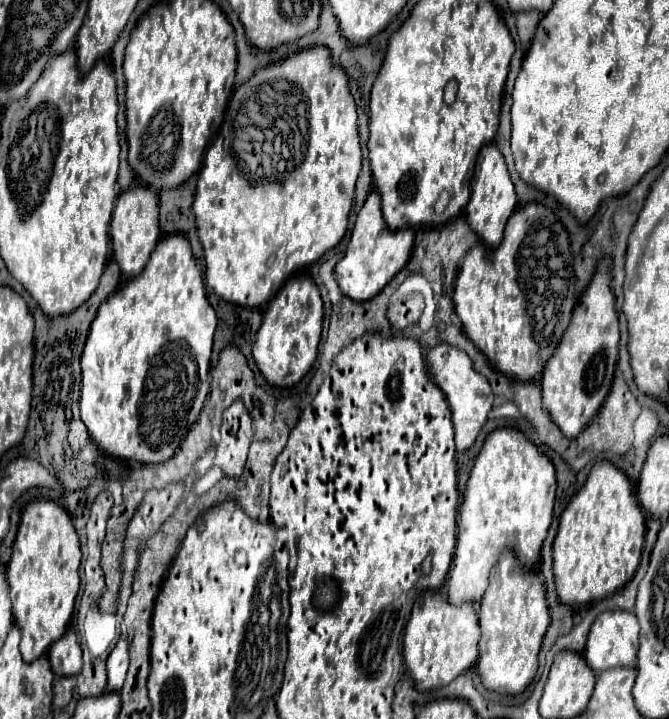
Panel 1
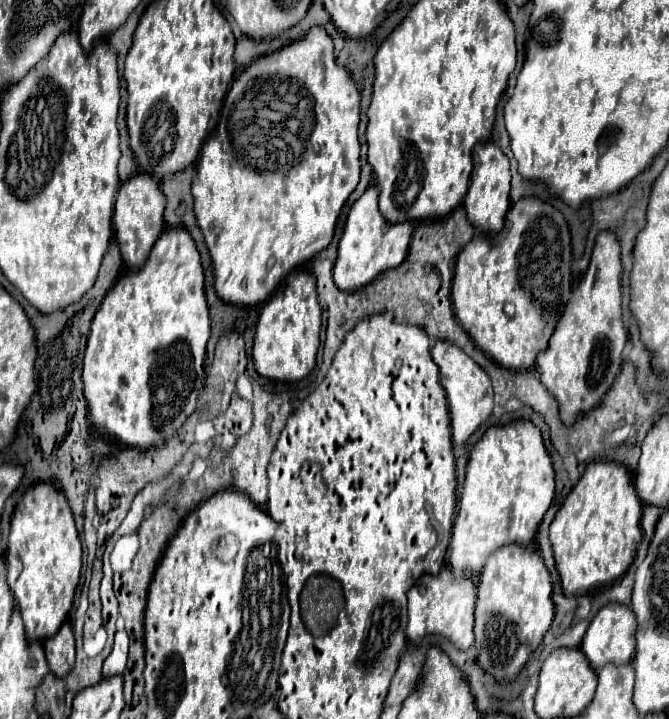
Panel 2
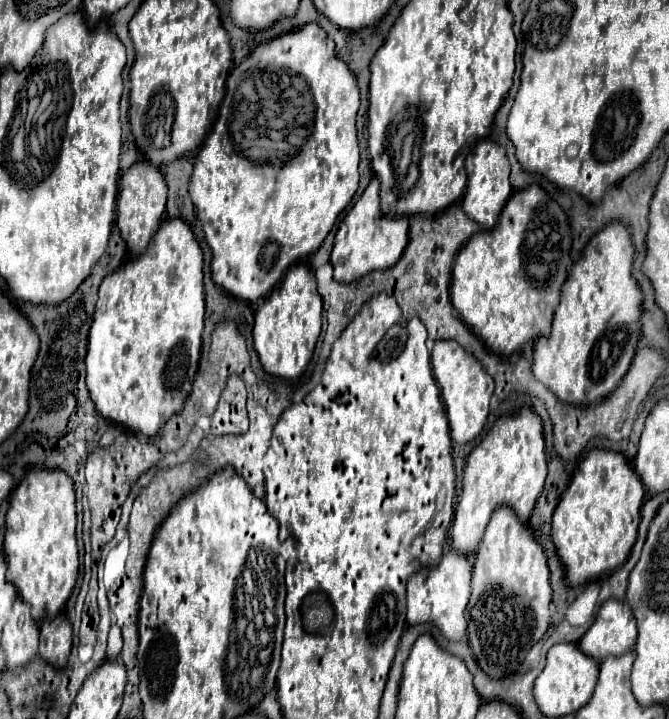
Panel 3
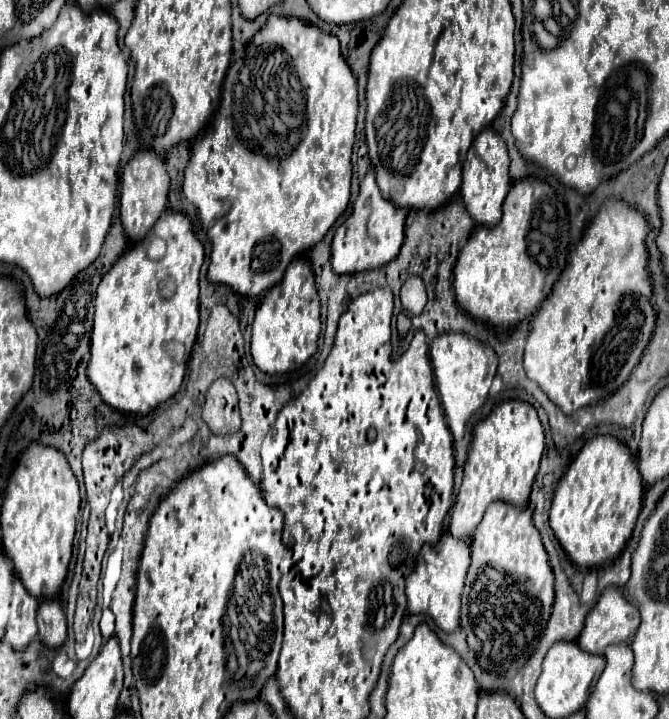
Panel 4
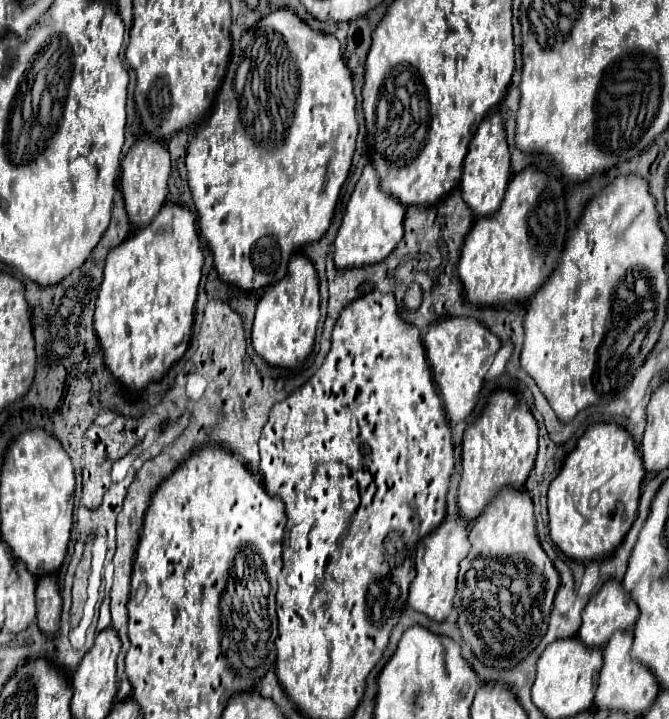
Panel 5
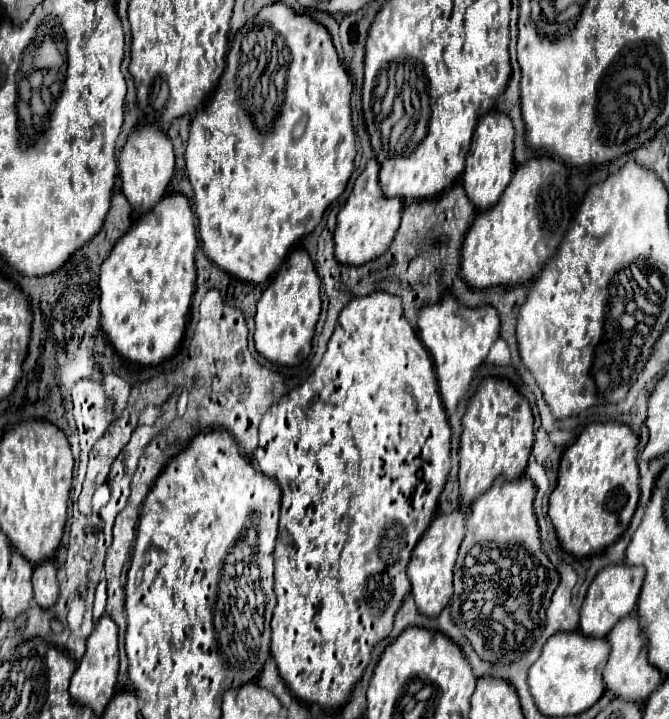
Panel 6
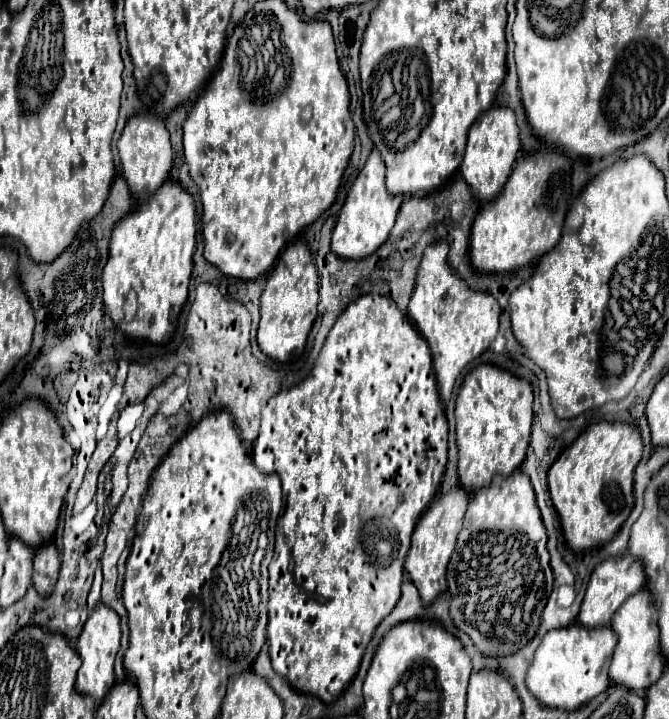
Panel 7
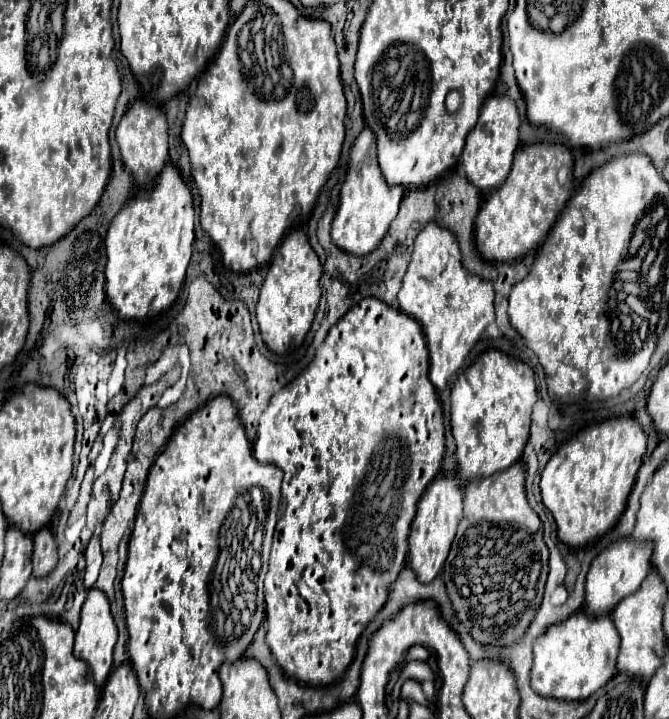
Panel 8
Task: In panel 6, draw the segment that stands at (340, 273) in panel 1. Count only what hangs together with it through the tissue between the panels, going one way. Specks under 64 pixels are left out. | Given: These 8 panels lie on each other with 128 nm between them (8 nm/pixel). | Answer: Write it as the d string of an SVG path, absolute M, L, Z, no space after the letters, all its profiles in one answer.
M372 158L366 164L366 170L354 182L352 194L338 214L338 226L334 232L334 244L336 244L334 258L340 264L352 264L352 266L362 266L366 262L376 260L390 248L400 228L400 216L402 216L402 200L386 198L382 194L382 188L378 186L378 162L376 158Z

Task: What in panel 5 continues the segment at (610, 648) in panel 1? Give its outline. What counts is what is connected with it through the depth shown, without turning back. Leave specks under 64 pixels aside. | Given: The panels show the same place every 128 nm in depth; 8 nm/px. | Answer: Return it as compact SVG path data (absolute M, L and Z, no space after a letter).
M608 580L586 604L578 638L588 648L604 648L616 630L632 630L636 620L638 606L622 590L622 582Z

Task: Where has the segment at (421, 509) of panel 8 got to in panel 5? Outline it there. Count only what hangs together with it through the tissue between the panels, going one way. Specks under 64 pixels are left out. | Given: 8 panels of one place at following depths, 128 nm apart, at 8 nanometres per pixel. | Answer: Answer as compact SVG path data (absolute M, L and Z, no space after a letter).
M462 520L442 522L432 534L422 538L416 548L416 578L410 584L408 606L414 608L416 612L426 614L436 622L444 622L452 612L460 562L468 556L468 552L470 552L468 530L466 530L466 522Z

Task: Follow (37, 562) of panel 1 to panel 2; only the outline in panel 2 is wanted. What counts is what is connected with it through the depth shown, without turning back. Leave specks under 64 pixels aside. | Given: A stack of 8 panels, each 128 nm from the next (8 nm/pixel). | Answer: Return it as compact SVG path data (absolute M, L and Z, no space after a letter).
M42 482L30 488L14 510L6 552L8 584L26 626L28 642L44 642L64 624L80 580L82 546L72 510L62 490Z

